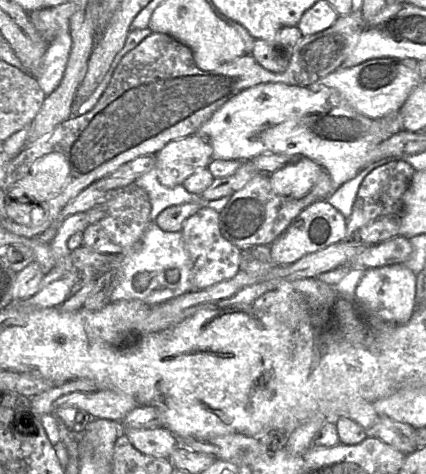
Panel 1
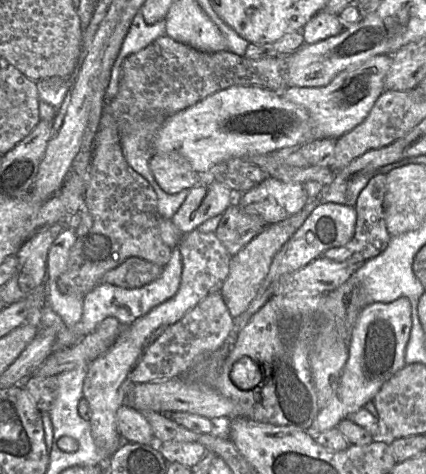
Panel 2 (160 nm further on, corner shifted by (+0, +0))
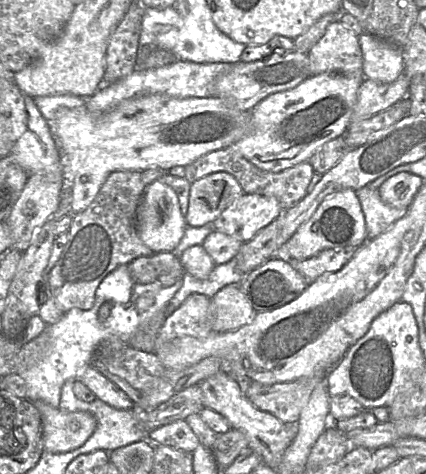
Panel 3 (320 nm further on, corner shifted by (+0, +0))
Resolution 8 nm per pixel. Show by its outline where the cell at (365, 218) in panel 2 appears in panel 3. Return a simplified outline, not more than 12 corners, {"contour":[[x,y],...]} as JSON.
{"contour":[[358,247],[327,249],[288,260],[310,284],[340,270]]}

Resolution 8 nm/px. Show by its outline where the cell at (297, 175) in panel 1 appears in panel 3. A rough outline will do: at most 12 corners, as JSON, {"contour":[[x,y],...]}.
{"contour":[[242,194],[211,225],[245,243],[283,211]]}

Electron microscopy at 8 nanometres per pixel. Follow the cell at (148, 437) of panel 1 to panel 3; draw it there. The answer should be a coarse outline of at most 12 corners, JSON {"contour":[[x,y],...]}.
{"contour":[[87,366],[78,378],[97,399],[118,410],[131,400]]}

